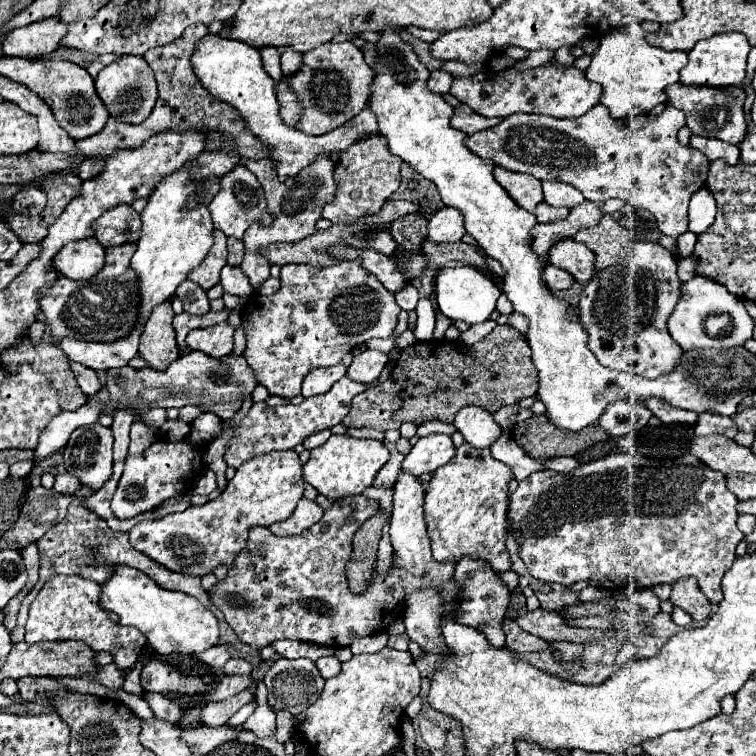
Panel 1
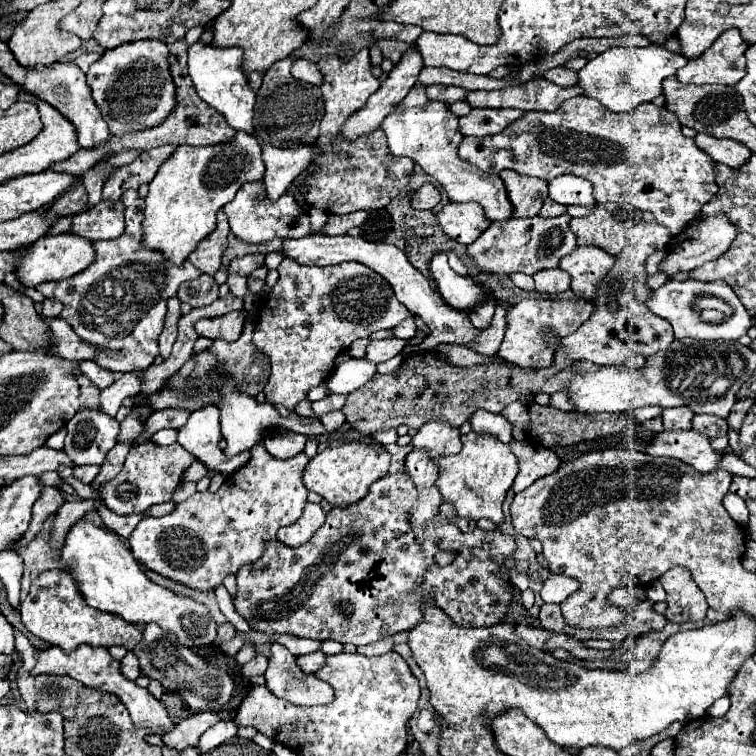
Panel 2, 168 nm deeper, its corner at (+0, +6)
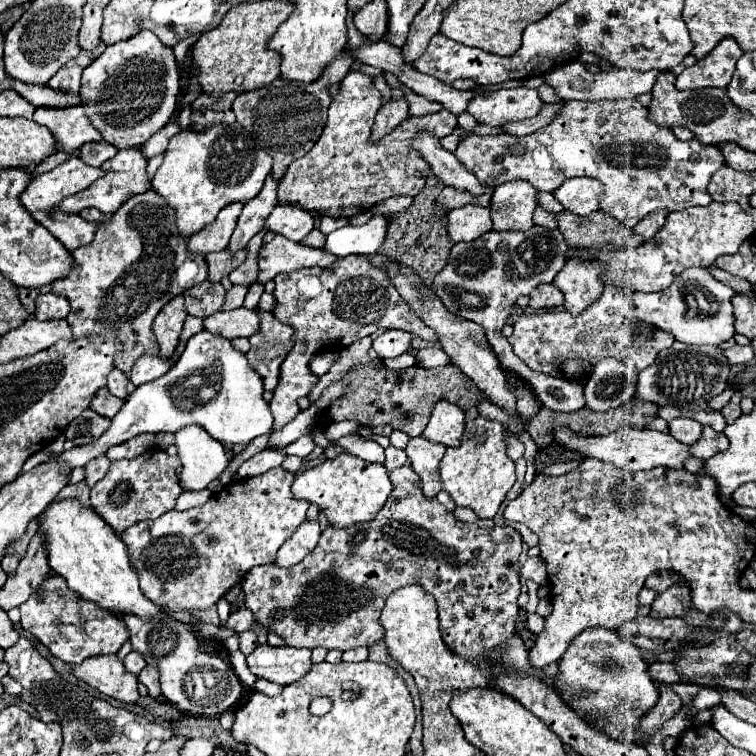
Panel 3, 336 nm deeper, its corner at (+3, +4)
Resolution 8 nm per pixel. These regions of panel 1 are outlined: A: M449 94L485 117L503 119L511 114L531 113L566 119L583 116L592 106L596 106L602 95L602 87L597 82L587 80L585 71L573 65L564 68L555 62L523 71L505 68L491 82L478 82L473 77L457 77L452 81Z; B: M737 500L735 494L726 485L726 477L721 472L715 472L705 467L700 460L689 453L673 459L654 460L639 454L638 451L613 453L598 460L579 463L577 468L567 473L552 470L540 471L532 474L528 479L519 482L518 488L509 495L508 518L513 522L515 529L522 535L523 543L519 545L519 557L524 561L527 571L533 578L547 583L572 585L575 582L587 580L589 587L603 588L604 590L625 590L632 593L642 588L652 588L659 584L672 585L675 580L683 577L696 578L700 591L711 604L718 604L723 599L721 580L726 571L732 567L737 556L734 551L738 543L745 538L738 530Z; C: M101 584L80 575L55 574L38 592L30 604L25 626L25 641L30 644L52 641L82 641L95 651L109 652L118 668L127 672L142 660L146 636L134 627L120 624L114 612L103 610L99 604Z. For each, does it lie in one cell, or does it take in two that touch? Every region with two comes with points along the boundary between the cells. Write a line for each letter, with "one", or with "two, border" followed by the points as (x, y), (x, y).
A: one
B: one
C: one

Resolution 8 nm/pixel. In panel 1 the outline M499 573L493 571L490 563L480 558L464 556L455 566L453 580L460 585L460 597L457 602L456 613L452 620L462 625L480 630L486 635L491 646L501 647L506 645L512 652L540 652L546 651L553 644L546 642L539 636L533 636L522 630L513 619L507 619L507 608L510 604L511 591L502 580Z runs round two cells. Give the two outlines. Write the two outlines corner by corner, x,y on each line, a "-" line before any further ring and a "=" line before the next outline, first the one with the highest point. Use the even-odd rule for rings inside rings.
464,556
458,561
453,575
453,580
460,585
460,597
457,602
456,613
451,616
452,620
480,630
494,647
505,645
503,620
506,618
511,599
510,588
500,580
498,575
499,573
493,571
490,563
480,558
468,556
=
505,618
503,620
503,630
505,632
505,645
512,652
540,652
553,646
543,638
522,630
513,619

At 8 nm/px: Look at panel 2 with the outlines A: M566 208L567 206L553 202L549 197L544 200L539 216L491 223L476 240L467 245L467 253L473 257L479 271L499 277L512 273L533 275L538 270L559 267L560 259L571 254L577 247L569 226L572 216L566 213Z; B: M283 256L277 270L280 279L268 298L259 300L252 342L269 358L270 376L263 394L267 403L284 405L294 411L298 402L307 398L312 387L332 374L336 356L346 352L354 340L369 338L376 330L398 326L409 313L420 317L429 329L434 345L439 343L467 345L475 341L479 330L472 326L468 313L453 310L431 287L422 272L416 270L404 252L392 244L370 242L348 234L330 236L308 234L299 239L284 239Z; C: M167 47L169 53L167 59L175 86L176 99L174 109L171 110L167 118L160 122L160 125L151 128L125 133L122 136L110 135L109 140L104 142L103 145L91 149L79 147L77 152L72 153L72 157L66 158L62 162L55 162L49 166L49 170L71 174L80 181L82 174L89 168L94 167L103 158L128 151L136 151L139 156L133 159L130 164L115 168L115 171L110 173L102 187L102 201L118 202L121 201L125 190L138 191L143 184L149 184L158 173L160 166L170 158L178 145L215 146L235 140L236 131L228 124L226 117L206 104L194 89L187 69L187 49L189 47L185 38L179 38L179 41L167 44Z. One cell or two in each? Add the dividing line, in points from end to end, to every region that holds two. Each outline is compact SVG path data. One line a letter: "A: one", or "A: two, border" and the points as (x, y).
A: two, border (565, 213), (553, 217), (539, 216)
B: two, border (284, 257), (311, 266), (347, 260), (363, 263), (388, 283), (392, 293), (409, 312)
C: two, border (176, 147), (173, 144), (163, 144), (139, 153)

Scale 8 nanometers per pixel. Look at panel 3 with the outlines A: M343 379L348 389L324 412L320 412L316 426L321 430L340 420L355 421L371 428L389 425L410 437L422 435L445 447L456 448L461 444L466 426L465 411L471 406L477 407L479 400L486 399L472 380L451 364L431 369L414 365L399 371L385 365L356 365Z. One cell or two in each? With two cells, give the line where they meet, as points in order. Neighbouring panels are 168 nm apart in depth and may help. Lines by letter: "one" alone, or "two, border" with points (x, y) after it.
A: two, border (464, 411), (456, 403), (441, 398), (432, 407), (430, 416), (421, 432), (422, 434)

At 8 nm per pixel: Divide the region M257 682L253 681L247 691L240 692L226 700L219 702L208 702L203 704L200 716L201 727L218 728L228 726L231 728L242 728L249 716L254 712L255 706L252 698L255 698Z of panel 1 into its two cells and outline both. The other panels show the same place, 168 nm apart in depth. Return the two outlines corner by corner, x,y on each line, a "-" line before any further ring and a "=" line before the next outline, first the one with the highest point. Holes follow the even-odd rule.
253,681
247,691
240,692
226,700
219,702
208,702
203,704
203,709
200,716
201,727
218,728
218,726
225,726
236,711
240,710
242,706
250,703
252,698
255,698
255,689
257,682
=
250,701
250,703
245,704
240,708
240,710
236,711
234,715
230,717
228,722
226,722
226,726
231,728
242,728
242,724
244,724
249,716
254,712
255,710
254,703

